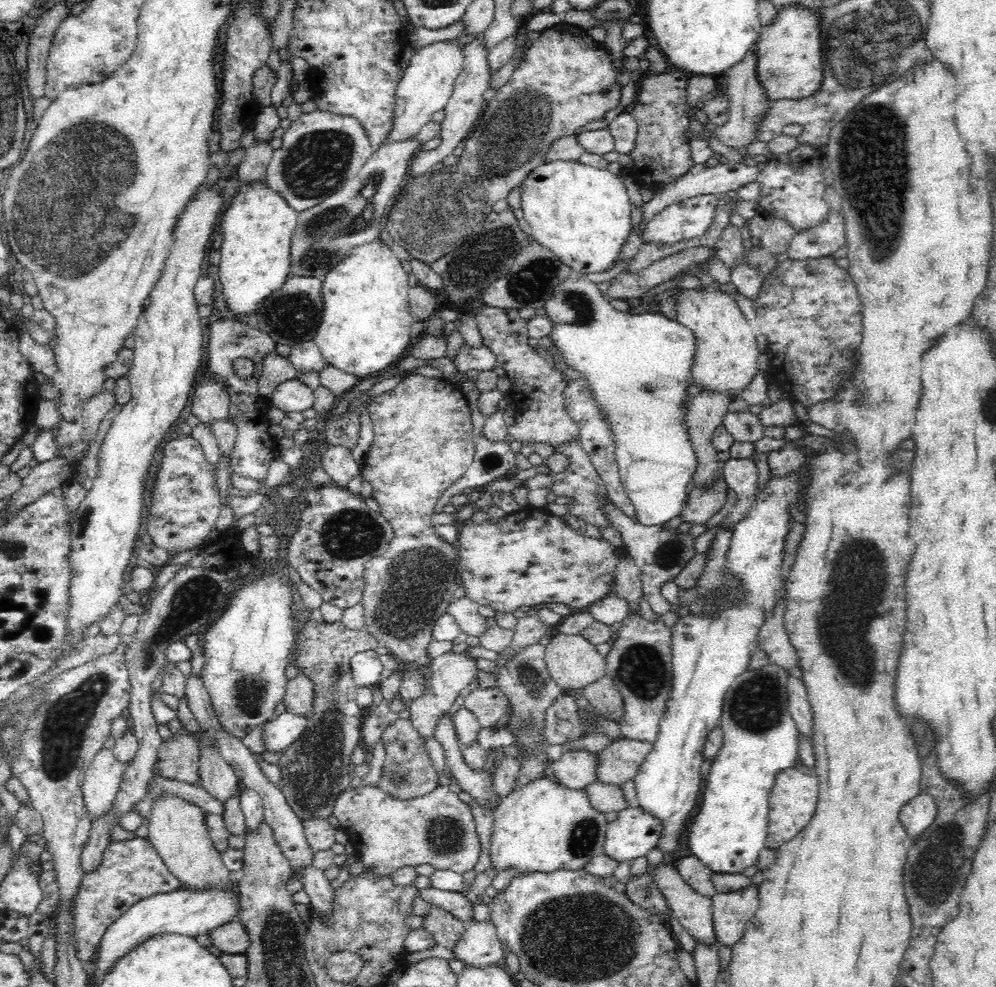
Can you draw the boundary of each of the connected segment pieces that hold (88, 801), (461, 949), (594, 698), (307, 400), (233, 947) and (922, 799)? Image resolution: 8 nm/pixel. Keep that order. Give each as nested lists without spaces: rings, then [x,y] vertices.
[[[100,748],[100,752],[94,757],[83,782],[83,801],[90,822],[104,817],[104,814],[110,810],[110,806],[116,798],[124,770],[125,765],[115,757],[113,749]]]
[[[473,919],[468,923],[467,930],[462,934],[462,938],[456,942],[452,948],[454,960],[460,960],[465,966],[497,966],[506,954],[505,944],[498,938],[496,927],[491,919],[476,921]]]
[[[604,675],[583,688],[583,694],[591,705],[612,721],[619,721],[623,715],[623,699],[614,681]]]
[[[297,378],[281,382],[270,396],[269,405],[276,406],[282,412],[302,412],[312,408],[314,393],[309,386]]]
[[[238,920],[226,922],[209,934],[211,944],[226,954],[245,954],[250,946],[248,931]]]
[[[920,793],[912,797],[899,812],[899,821],[905,826],[912,842],[933,823],[937,815],[935,799],[929,794]]]

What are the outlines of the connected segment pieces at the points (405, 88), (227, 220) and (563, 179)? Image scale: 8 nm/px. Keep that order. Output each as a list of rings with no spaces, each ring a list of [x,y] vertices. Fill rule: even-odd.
[[[443,41],[422,48],[414,54],[397,86],[392,117],[393,125],[385,138],[384,146],[419,138],[418,134],[422,126],[432,121],[432,116],[447,105],[454,90],[454,82],[458,74],[462,72],[463,59],[464,46],[451,44],[451,41]]]
[[[264,182],[244,183],[230,206],[222,214],[220,230],[224,234],[222,260],[214,271],[224,286],[224,298],[235,314],[254,316],[259,304],[284,286],[289,274],[289,250],[297,225],[297,212],[272,186]]]
[[[542,162],[538,168],[532,170],[522,184],[521,208],[524,218],[532,224],[532,236],[545,249],[550,250],[566,266],[574,270],[577,275],[585,277],[590,272],[606,272],[614,267],[616,258],[620,257],[624,242],[631,234],[632,203],[626,193],[625,182],[618,176],[608,171],[581,162]]]

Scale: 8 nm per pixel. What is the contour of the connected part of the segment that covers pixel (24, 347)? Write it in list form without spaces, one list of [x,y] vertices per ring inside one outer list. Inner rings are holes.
[[[25,330],[19,334],[19,351],[31,364],[31,370],[45,374],[48,377],[58,372],[55,354],[48,344],[38,344]]]

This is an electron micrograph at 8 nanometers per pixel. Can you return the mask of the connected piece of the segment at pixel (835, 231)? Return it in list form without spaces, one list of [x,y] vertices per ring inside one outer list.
[[[832,209],[822,222],[798,231],[784,256],[797,261],[830,257],[846,242],[843,211]]]

